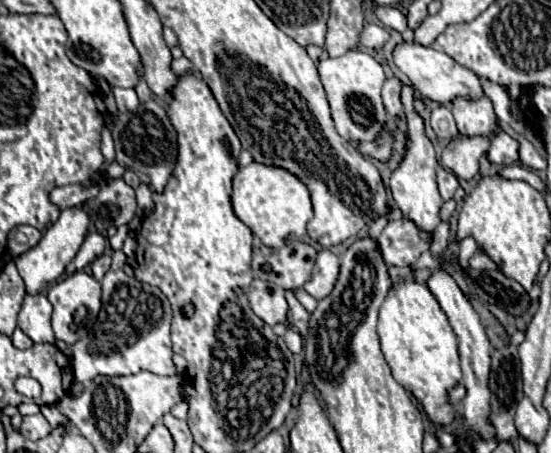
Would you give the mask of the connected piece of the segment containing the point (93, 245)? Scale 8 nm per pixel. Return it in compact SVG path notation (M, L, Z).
M95 231L95 233L89 233L89 235L85 237L85 241L83 241L79 253L77 253L77 259L65 267L65 273L73 273L73 271L77 271L77 269L79 269L79 271L85 269L95 257L103 255L103 249L105 249L105 237L103 237L101 233L97 233L97 231Z

